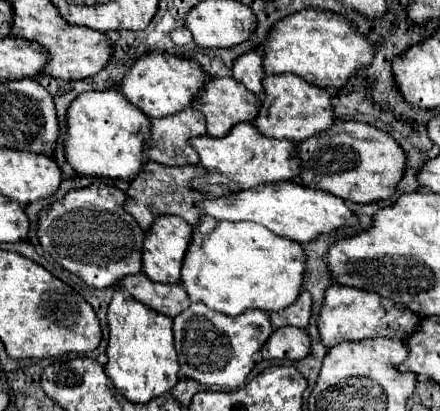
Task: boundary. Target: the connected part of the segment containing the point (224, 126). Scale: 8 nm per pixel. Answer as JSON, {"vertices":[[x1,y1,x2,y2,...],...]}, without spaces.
{"vertices":[[230,76,212,78,192,100,206,120,208,136,224,136,238,122,248,122,260,108,260,98]]}

